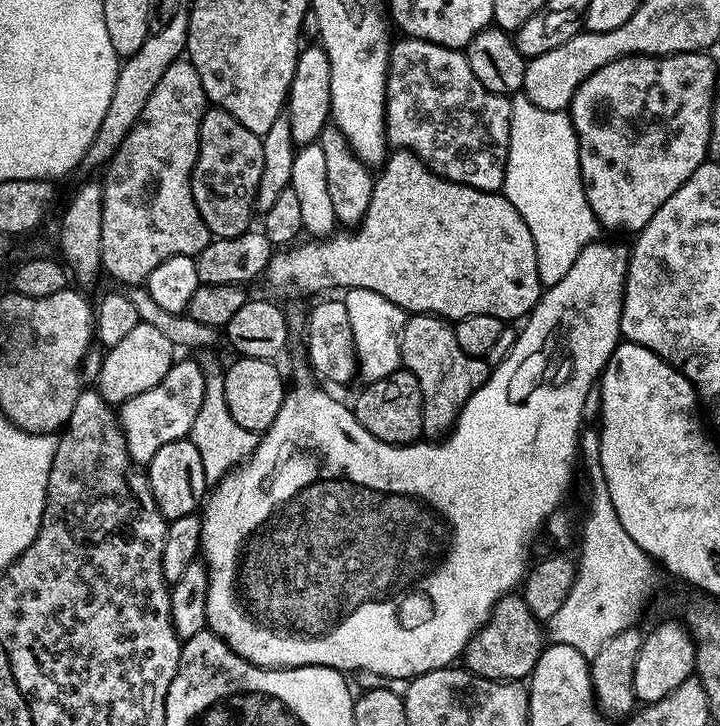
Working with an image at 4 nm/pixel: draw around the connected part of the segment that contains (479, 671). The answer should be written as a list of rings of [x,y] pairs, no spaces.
[[[523,595],[515,596],[511,597],[511,600],[513,599],[512,612],[507,608],[507,603],[497,604],[492,615],[488,617],[488,623],[468,643],[462,660],[468,671],[473,672],[476,676],[501,682],[523,681],[525,678],[531,677],[538,658],[544,653],[546,632],[541,621],[534,615],[529,601],[527,604],[523,600],[523,598],[525,599]]]

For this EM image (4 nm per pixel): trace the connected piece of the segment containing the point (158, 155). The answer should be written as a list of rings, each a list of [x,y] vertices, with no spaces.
[[[187,58],[176,60],[170,70],[162,74],[158,86],[154,86],[150,94],[150,102],[146,102],[146,110],[142,110],[140,120],[132,127],[120,149],[112,155],[103,169],[100,262],[103,271],[109,272],[114,279],[121,280],[124,283],[121,285],[143,285],[154,266],[162,266],[166,258],[195,258],[209,242],[208,227],[206,222],[202,222],[202,214],[198,214],[198,206],[194,206],[192,193],[192,171],[198,154],[200,123],[208,107],[208,98],[202,90],[202,78],[198,78],[198,70],[194,70],[191,60]]]

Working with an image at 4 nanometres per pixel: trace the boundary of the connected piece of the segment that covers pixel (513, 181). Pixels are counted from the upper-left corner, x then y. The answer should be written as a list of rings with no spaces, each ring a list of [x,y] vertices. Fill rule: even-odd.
[[[523,94],[511,97],[510,142],[504,171],[502,195],[518,210],[522,222],[530,226],[534,250],[538,254],[541,285],[557,284],[566,278],[570,266],[588,244],[597,243],[602,229],[590,202],[586,202],[580,177],[578,138],[567,111],[555,112],[534,106]]]

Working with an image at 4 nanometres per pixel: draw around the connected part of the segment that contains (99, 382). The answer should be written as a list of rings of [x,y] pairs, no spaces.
[[[139,324],[134,326],[134,331],[127,338],[122,338],[118,346],[107,349],[104,352],[102,370],[98,378],[94,381],[100,397],[107,404],[119,406],[134,398],[134,394],[142,394],[145,390],[150,390],[166,378],[166,374],[171,370],[174,363],[174,346],[166,334],[162,334],[149,324]]]

